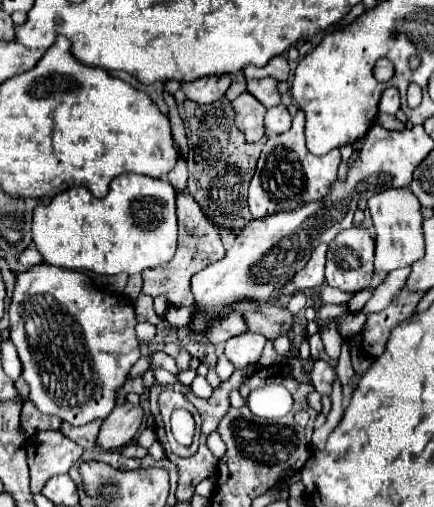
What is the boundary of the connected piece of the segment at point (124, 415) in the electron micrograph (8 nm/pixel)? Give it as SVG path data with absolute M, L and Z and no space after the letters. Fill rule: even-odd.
M124 403L114 407L110 417L100 427L100 433L96 437L96 447L104 451L118 451L120 447L128 445L134 439L140 423L142 423L140 405Z

